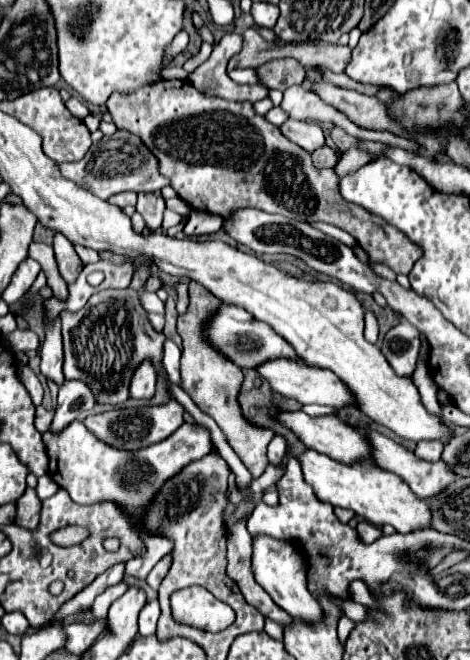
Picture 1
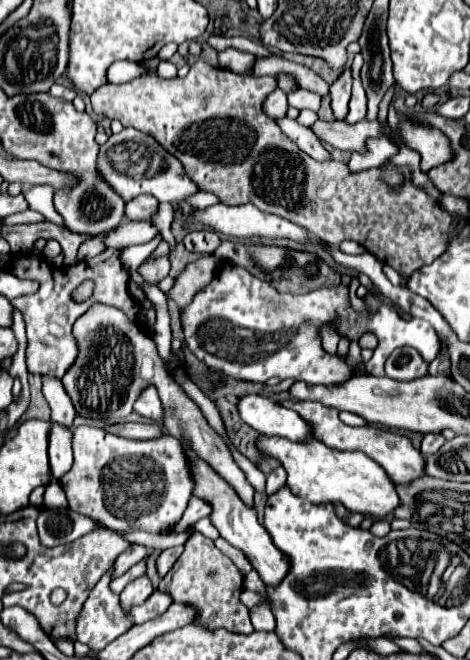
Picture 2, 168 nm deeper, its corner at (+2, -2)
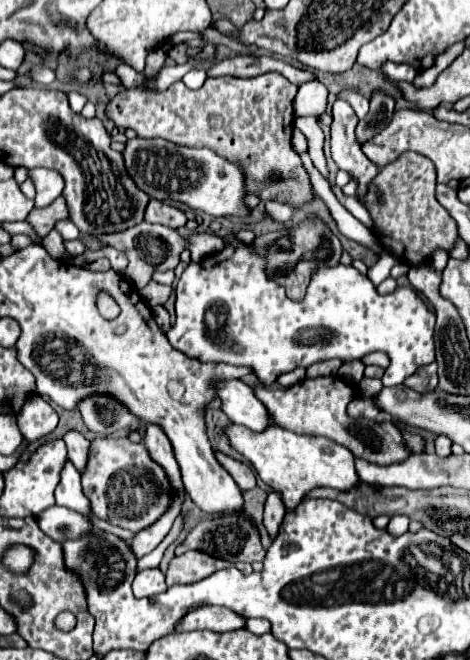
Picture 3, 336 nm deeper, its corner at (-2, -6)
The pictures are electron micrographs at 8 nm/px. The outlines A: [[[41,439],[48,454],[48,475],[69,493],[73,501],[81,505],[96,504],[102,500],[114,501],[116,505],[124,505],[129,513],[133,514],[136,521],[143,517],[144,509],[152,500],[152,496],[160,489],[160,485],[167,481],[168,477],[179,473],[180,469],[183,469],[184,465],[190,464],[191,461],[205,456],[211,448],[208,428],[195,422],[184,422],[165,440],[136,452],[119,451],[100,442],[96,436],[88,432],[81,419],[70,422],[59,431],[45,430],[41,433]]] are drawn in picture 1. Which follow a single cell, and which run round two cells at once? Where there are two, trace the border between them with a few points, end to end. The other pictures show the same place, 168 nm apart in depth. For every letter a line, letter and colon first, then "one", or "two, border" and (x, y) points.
A: one

